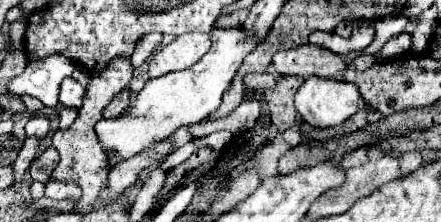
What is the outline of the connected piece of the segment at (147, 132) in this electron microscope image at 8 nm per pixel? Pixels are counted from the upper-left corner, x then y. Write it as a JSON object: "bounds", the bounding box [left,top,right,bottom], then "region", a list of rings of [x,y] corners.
{"bounds":[95,27,261,159],"region":[[[217,27],[211,31],[211,41],[211,49],[189,69],[149,79],[147,85],[139,91],[129,117],[97,121],[95,133],[103,151],[115,149],[123,159],[129,159],[141,149],[147,149],[153,141],[165,139],[179,127],[207,119],[221,105],[221,97],[227,93],[245,55],[257,49],[261,37],[257,37],[253,31],[247,31],[245,27]]]}

